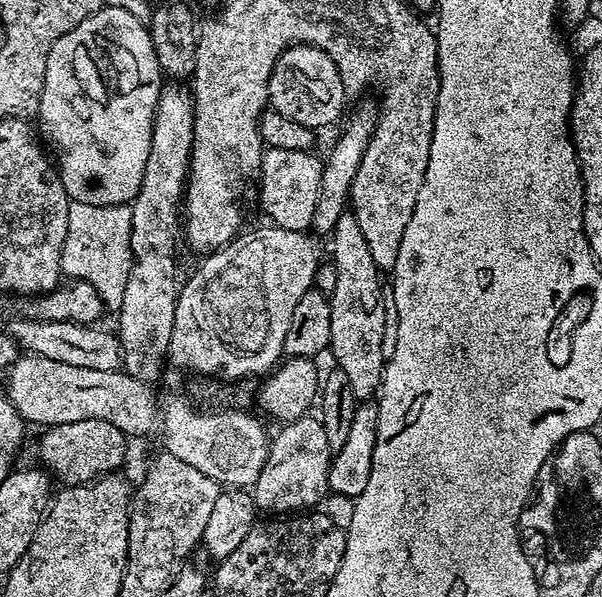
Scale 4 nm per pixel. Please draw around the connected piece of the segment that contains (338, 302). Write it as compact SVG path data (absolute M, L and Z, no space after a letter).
M346 210L331 231L333 237L333 256L335 266L335 290L329 296L331 306L331 338L328 351L333 352L336 367L347 374L351 382L353 399L368 401L378 395L381 376L385 373L387 355L383 352L384 302L382 300L382 273L367 250L367 238L359 230L359 222L352 211Z

